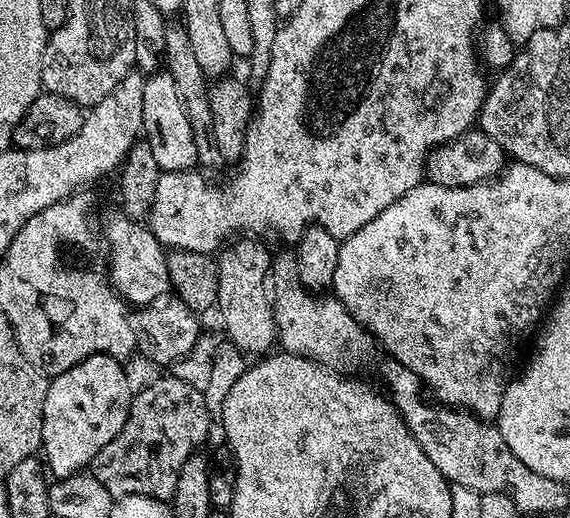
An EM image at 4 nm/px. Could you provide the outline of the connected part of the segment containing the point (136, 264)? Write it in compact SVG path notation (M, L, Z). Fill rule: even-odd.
M116 209L116 211L104 221L103 235L107 238L108 249L111 250L111 271L109 270L109 282L112 288L114 288L114 290L118 292L118 294L122 296L128 304L134 305L134 303L147 303L143 305L151 305L156 301L162 300L164 296L171 291L171 282L169 281L169 271L167 269L167 251L165 250L163 244L158 243L158 241L155 240L155 235L152 234L149 227L145 226L142 222L131 219L122 209Z

